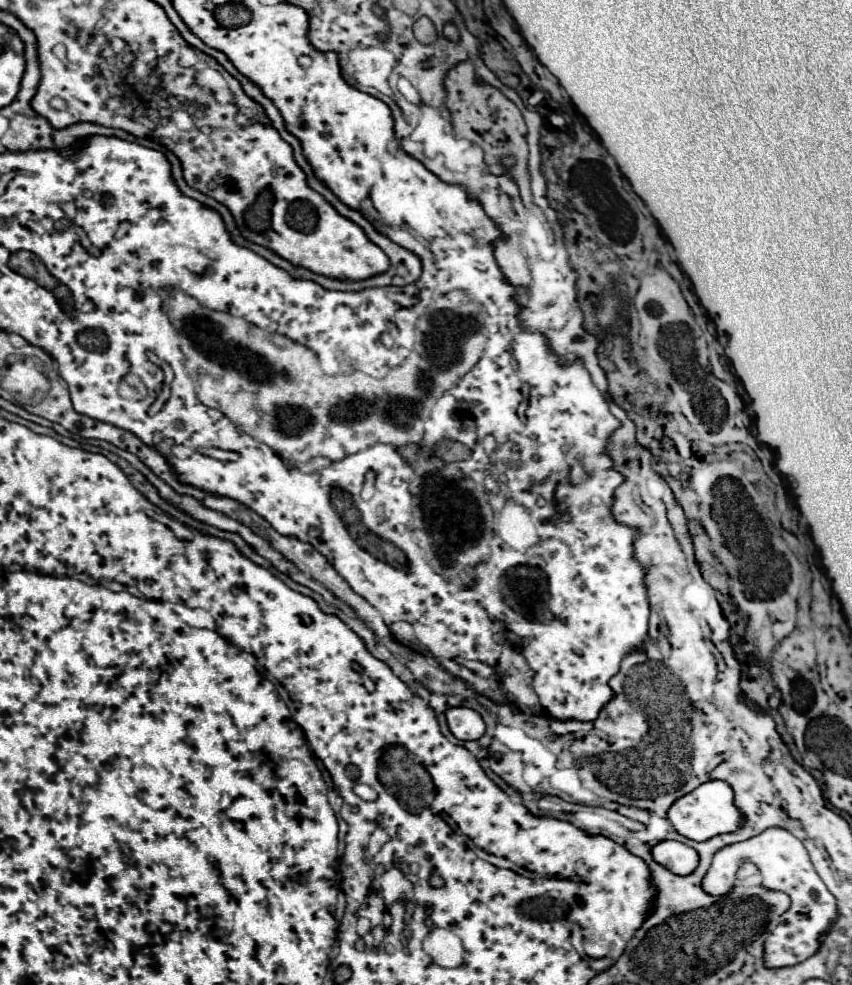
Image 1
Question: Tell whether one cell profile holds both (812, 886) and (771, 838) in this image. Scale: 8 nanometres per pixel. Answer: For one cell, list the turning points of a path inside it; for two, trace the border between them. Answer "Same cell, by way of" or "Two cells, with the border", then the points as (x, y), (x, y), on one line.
Same cell, by way of (806, 878), (794, 863)

